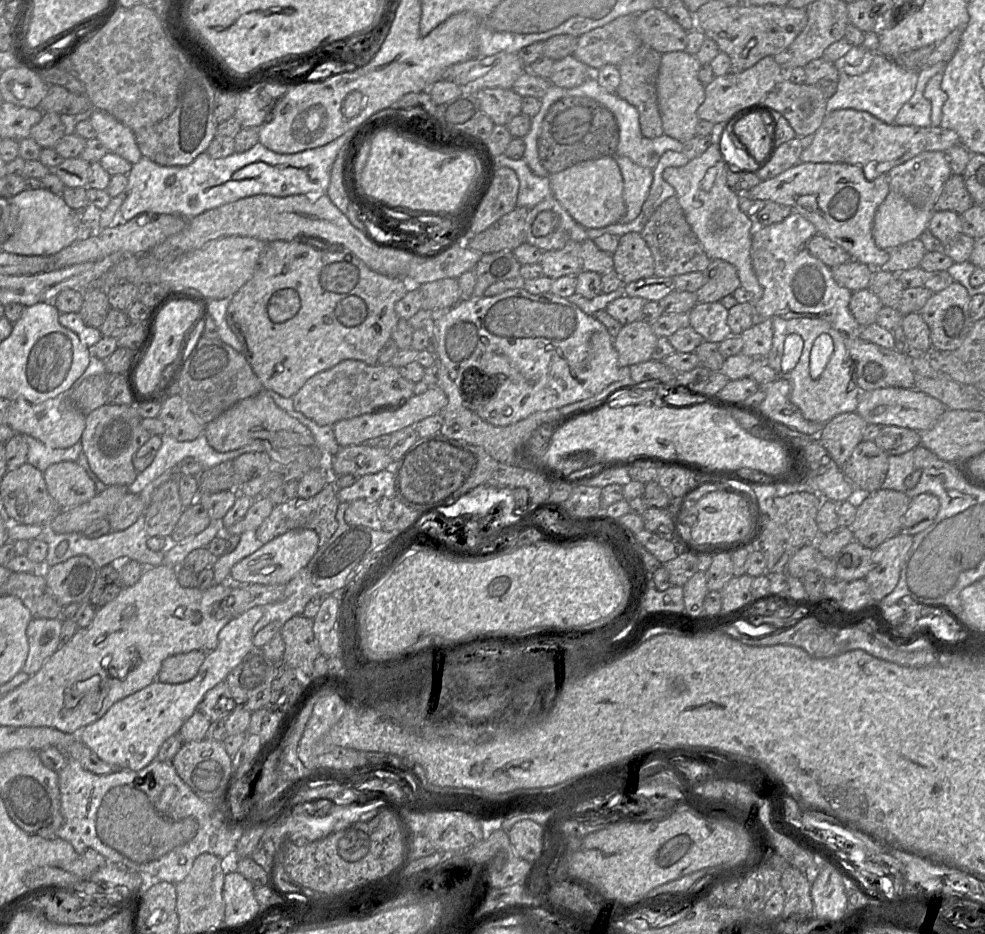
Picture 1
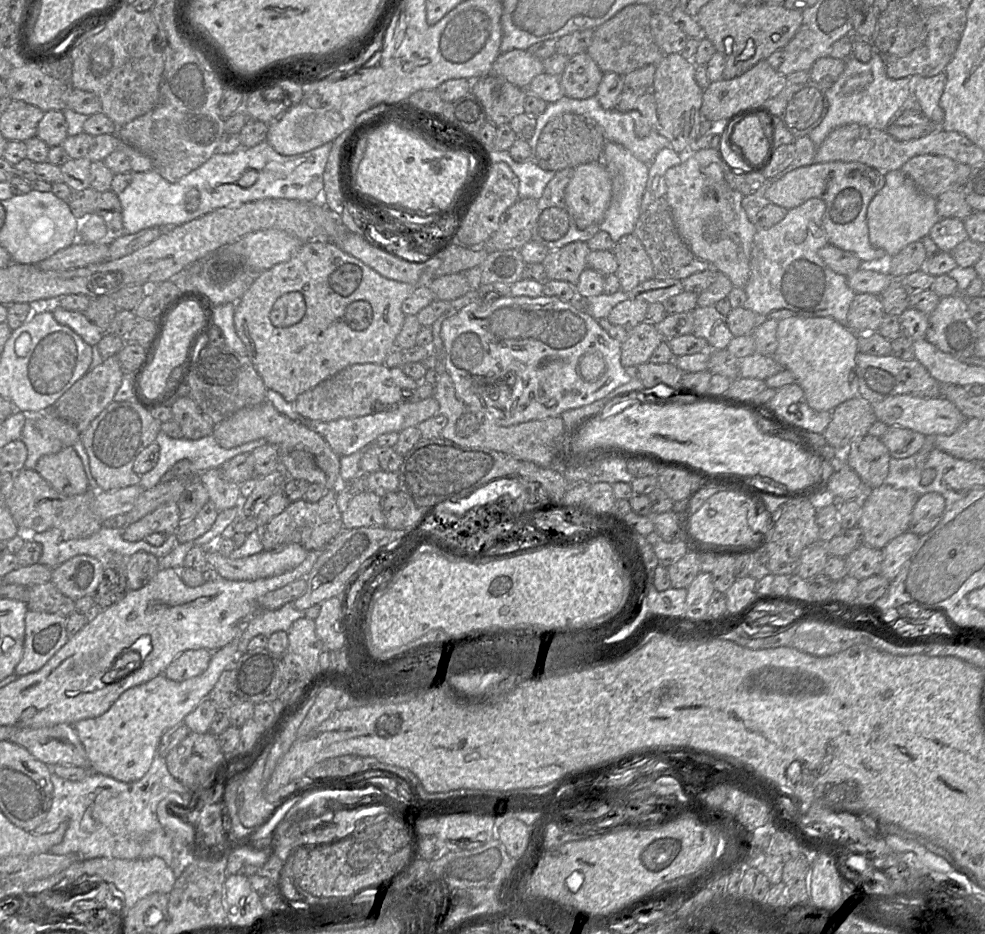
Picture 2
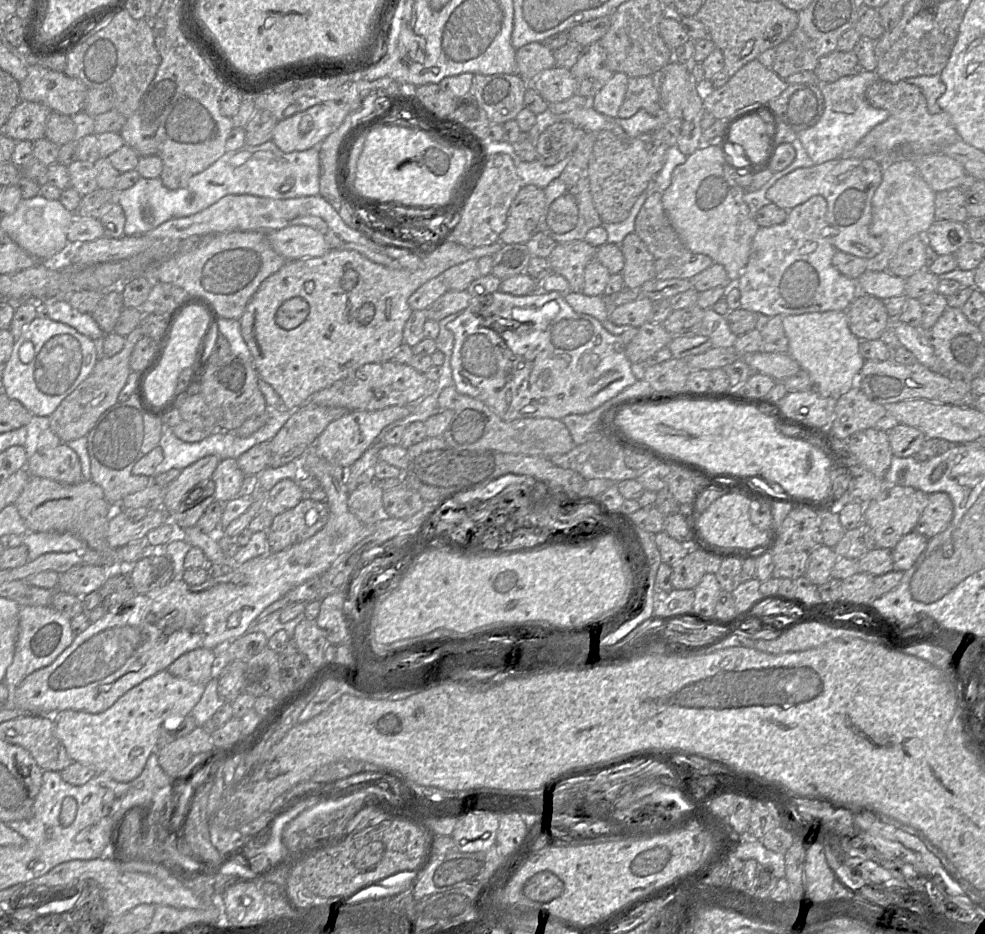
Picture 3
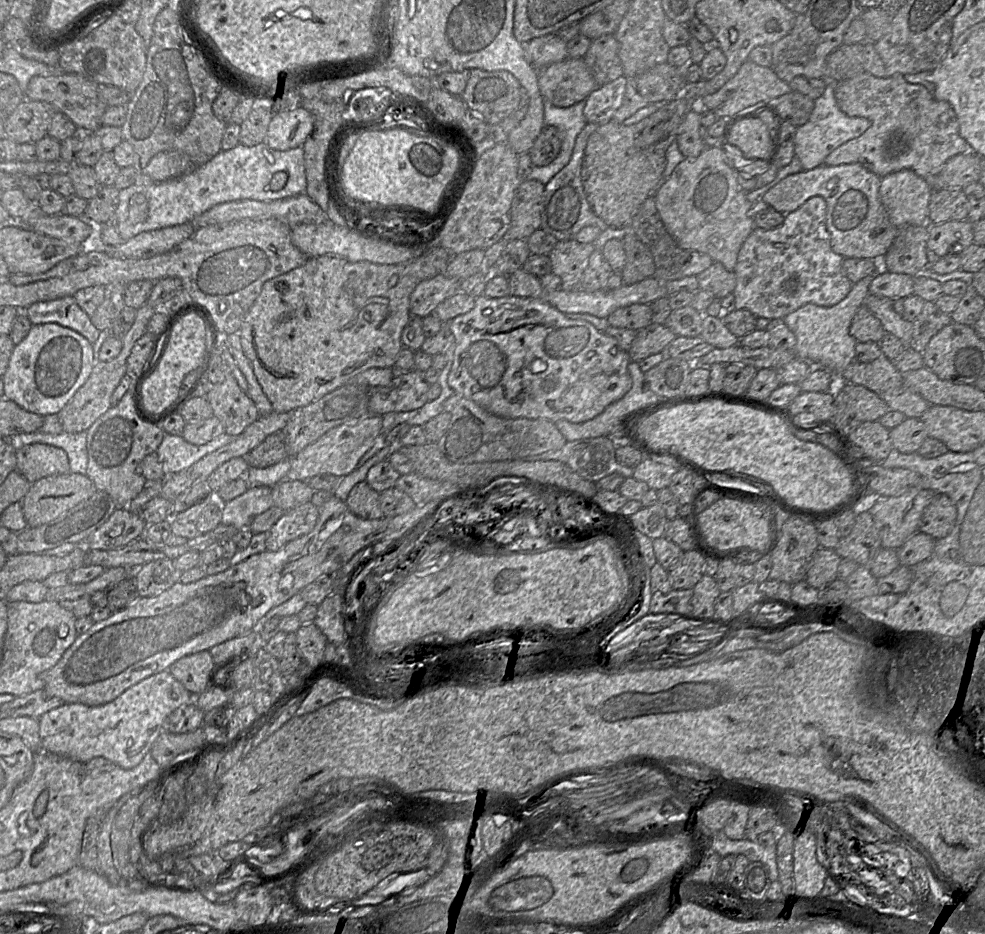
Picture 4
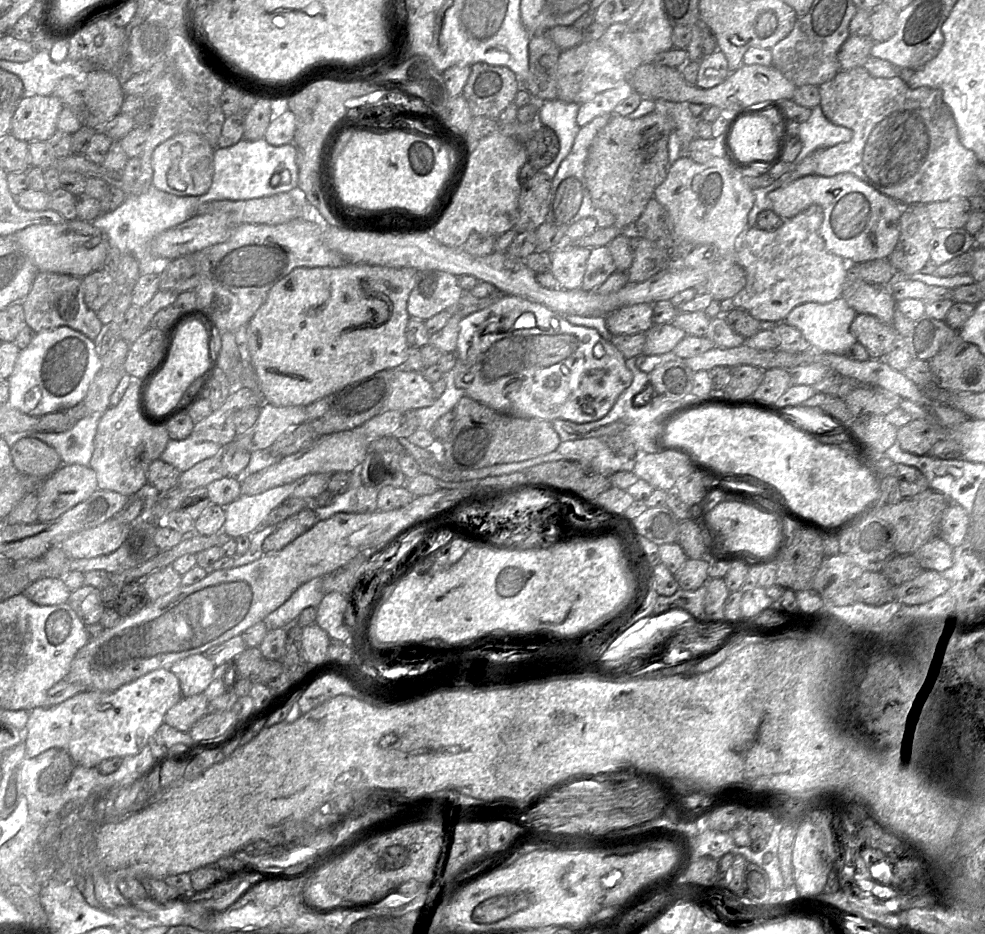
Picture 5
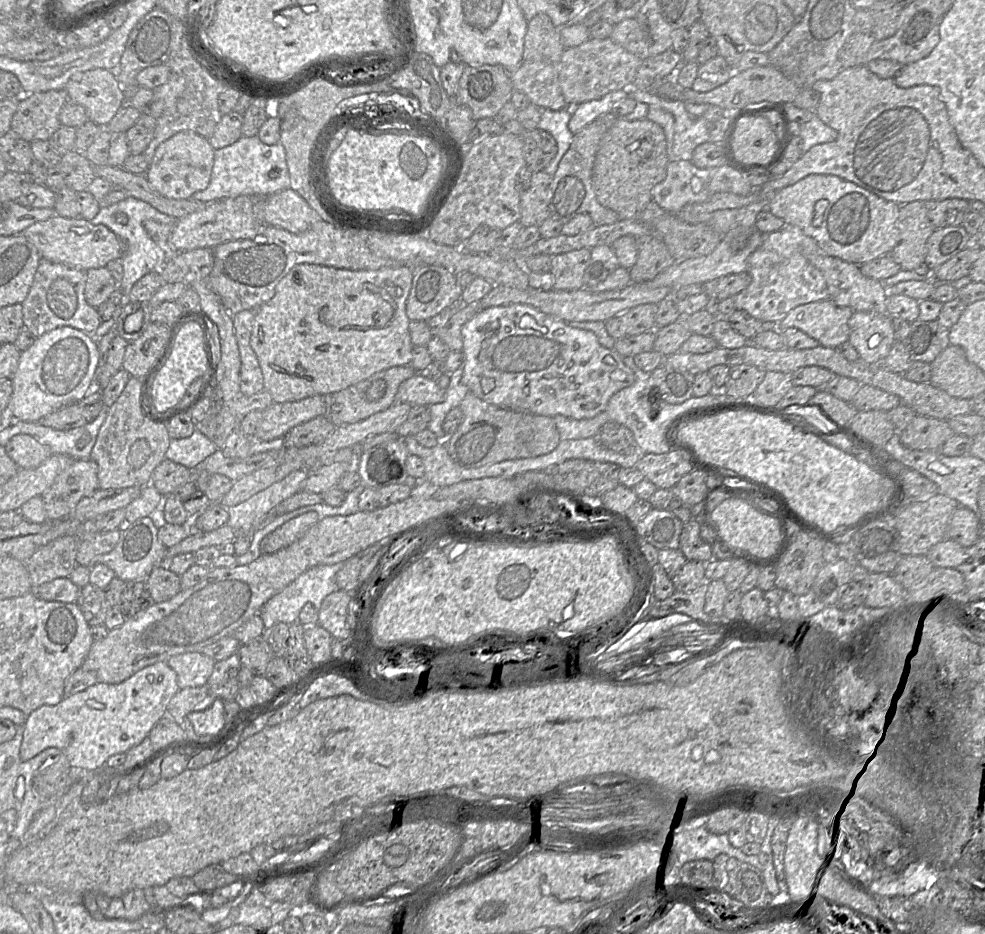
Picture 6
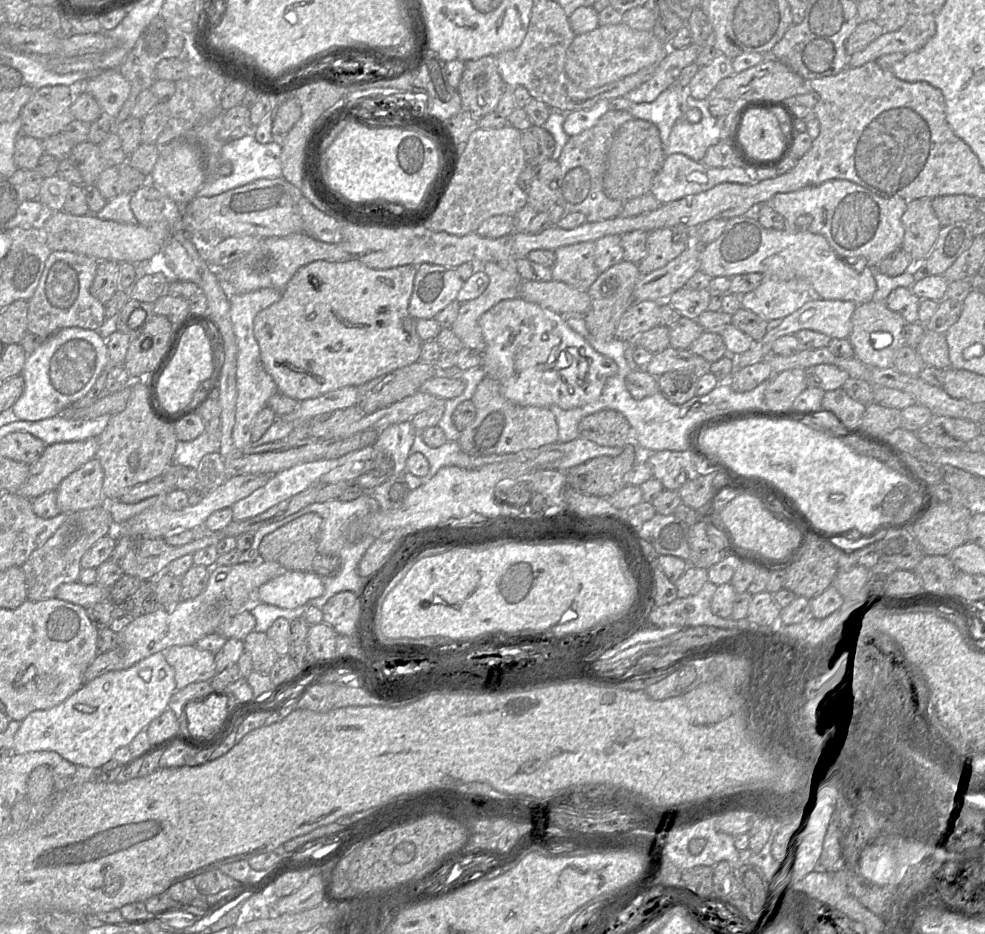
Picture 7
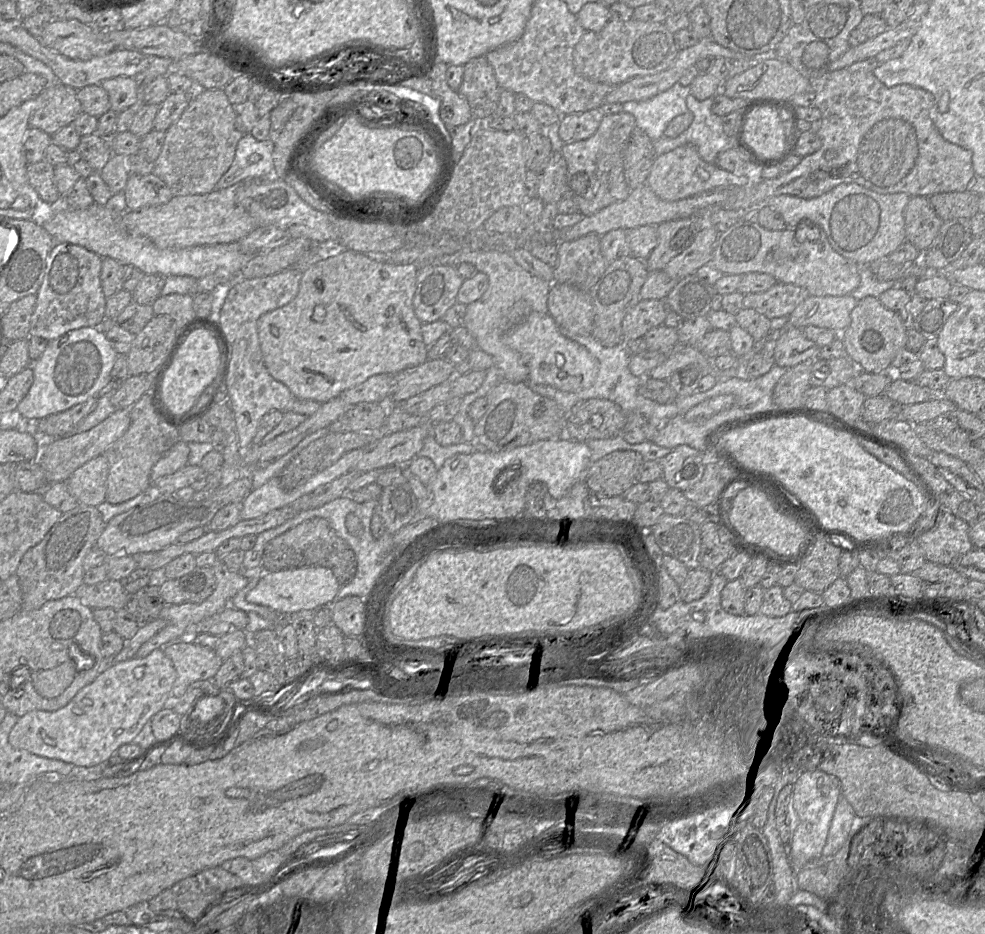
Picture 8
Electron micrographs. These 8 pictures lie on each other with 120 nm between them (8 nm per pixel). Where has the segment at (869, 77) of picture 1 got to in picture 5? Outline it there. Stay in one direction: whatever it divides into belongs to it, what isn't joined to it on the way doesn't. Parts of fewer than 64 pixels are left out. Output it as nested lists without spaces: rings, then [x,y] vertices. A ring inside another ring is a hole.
[[[817,105],[811,109],[810,117],[805,122],[799,123],[798,137],[802,148],[793,164],[800,163],[817,149],[848,142],[852,135],[851,129],[831,123],[824,116],[820,105]]]

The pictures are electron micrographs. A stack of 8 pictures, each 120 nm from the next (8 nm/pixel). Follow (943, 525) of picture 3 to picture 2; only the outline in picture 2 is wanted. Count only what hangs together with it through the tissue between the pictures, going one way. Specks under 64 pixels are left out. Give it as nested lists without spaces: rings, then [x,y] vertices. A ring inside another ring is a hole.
[[[936,492],[925,493],[918,497],[913,508],[908,531],[922,536],[936,527],[945,510],[944,497]]]

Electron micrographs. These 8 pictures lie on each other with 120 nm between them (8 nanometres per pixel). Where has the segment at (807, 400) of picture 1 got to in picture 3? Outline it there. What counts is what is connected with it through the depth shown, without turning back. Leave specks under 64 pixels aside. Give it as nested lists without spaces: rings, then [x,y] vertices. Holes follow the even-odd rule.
[[[846,311],[783,316],[782,324],[788,338],[788,354],[809,374],[819,394],[836,398],[856,384],[865,360],[859,353],[860,340],[849,328]]]

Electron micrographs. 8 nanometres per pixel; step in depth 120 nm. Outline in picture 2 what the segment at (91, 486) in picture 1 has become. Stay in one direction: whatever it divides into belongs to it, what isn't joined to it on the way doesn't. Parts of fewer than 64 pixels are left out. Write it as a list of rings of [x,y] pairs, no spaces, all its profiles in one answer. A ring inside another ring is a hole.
[[[72,446],[42,456],[34,470],[57,492],[65,496],[86,493],[90,488],[80,457]]]

